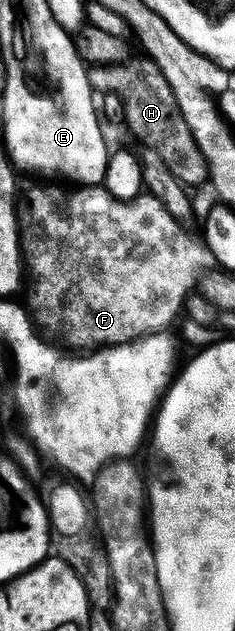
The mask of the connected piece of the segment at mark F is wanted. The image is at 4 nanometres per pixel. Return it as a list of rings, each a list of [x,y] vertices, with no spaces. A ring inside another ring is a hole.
[[[51,185],[51,186],[55,186],[55,187],[35,187],[32,189],[31,192],[28,193],[27,211],[25,207],[25,222],[22,224],[22,227],[21,227],[21,239],[22,239],[21,246],[23,248],[23,254],[25,256],[25,263],[26,263],[26,266],[29,268],[30,274],[31,274],[31,271],[33,274],[35,274],[35,307],[36,307],[35,315],[36,316],[34,315],[34,318],[37,320],[37,323],[38,323],[37,318],[39,318],[40,324],[38,323],[38,326],[42,328],[44,332],[46,332],[45,330],[47,330],[48,333],[52,335],[52,337],[50,336],[52,340],[60,339],[60,341],[59,340],[55,340],[55,341],[58,341],[60,344],[62,344],[64,348],[74,349],[76,352],[79,352],[79,353],[86,352],[88,349],[106,349],[109,347],[124,347],[126,343],[137,343],[139,342],[140,339],[147,338],[148,335],[157,335],[157,334],[166,332],[168,330],[167,326],[169,326],[170,323],[173,322],[174,319],[178,317],[178,315],[181,315],[181,312],[184,310],[188,295],[192,294],[192,292],[196,290],[195,282],[198,281],[199,274],[201,274],[202,271],[206,269],[206,267],[214,268],[216,266],[216,261],[208,251],[207,245],[205,244],[204,240],[200,238],[199,235],[198,237],[195,235],[190,235],[190,233],[186,231],[187,227],[184,226],[182,222],[179,222],[178,220],[174,219],[174,217],[171,216],[166,211],[165,205],[163,205],[161,201],[155,199],[154,196],[152,196],[151,194],[143,193],[139,196],[138,199],[134,199],[131,202],[123,202],[121,200],[115,199],[114,196],[112,196],[110,192],[107,191],[107,188],[103,185],[100,185],[98,187],[79,187],[78,189],[67,189],[71,191],[62,191],[62,189],[59,188],[62,186],[59,186],[59,185]]]

